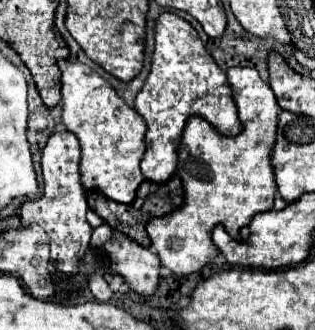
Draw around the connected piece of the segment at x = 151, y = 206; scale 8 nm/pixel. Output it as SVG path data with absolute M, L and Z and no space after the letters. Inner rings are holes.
M173 175L167 183L163 185L155 185L155 183L143 183L143 187L139 189L139 195L133 203L129 205L123 205L123 203L115 203L99 193L91 193L87 195L87 201L89 201L89 207L101 217L105 219L105 223L125 235L129 235L131 239L135 239L139 245L143 247L149 247L149 235L145 231L145 225L149 223L149 219L155 219L155 217L163 217L163 215L169 215L173 213L181 203L183 203L183 185L181 185L181 179L179 175ZM143 193L143 195L141 195Z

